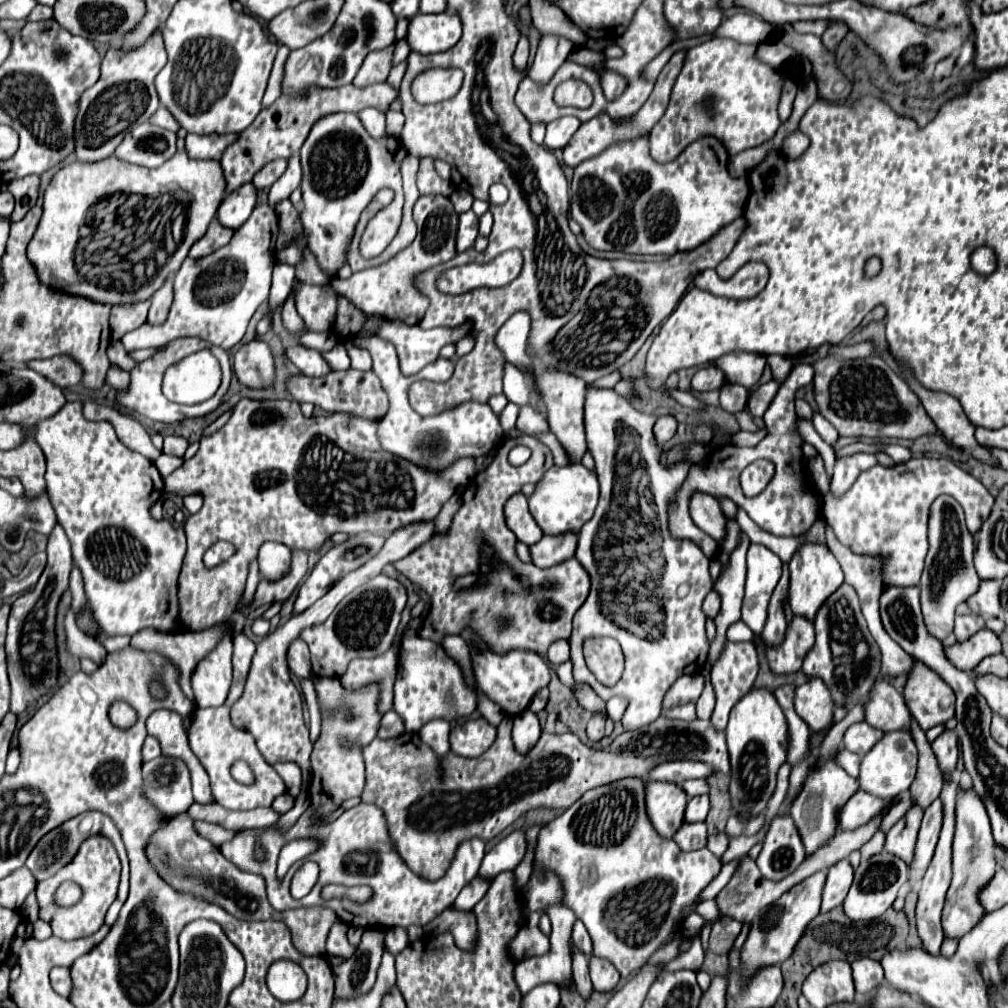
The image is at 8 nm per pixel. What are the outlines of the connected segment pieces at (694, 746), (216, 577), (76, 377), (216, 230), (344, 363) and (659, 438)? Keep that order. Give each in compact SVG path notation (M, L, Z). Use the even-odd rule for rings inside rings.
M511 717L501 721L497 741L479 759L459 757L451 751L445 757L437 757L429 745L419 741L417 733L405 733L387 741L375 739L363 749L367 783L361 801L377 805L385 813L395 849L417 875L437 881L445 875L457 847L465 839L493 839L531 809L567 809L589 789L625 777L645 779L653 765L665 761L703 761L729 775L725 733L701 719L685 723L659 717L645 729L621 733L605 749L587 747L573 733L543 733L539 743L527 753L519 753L513 747L511 723Z
M241 399L233 407L229 421L215 433L201 439L197 455L185 461L165 479L165 491L171 495L175 493L175 497L203 497L201 511L185 521L187 555L179 575L179 619L185 627L191 631L205 631L233 615L235 605L245 589L249 561L257 557L261 543L281 541L289 549L297 547L313 551L337 531L349 535L375 533L389 537L397 529L411 523L433 521L443 503L455 493L455 485L469 483L475 477L475 459L461 459L441 473L417 469L417 465L409 465L409 461L385 453L377 441L375 429L377 421L365 421L349 415L323 415L305 419L299 405L291 401ZM333 463L337 463L335 469L331 467ZM221 539L233 543L237 553L229 561L207 569L203 565L203 553Z
M57 355L53 359L31 361L27 365L33 371L41 373L43 377L49 377L49 381L53 381L61 389L67 389L67 387L73 389L83 379L83 367L71 355Z
M213 219L205 237L201 237L197 243L193 243L193 249L189 251L189 257L191 259L201 259L201 257L217 251L219 247L223 247L231 239L231 235L233 235L233 231L221 227L219 221Z
M337 343L331 351L325 351L325 353L321 353L321 355L323 355L323 359L327 361L327 365L329 365L331 371L345 371L345 369L349 369L349 365L351 365L349 355L347 355L343 343Z
M661 415L653 427L653 435L659 447L663 447L677 431L677 421L671 415Z

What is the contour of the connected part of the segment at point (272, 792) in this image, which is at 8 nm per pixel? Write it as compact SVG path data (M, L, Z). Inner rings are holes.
M209 707L196 709L188 733L188 741L191 750L199 759L205 771L211 779L211 789L215 793L215 801L223 805L225 809L255 809L255 807L271 807L273 799L285 793L285 783L279 777L279 773L272 765L265 761L265 757L259 753L255 739L251 733L237 731L229 719L229 707ZM243 759L251 765L251 769L257 775L257 781L253 785L241 785L231 779L229 769L231 765Z

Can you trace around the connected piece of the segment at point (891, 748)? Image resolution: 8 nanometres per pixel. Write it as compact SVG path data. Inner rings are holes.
M885 733L885 737L867 753L861 761L861 775L859 775L859 789L867 791L881 799L893 799L899 793L907 791L917 773L917 747L911 741L909 733Z

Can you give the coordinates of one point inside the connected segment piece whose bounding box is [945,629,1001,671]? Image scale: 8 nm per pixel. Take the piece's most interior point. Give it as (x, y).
(966, 655)

